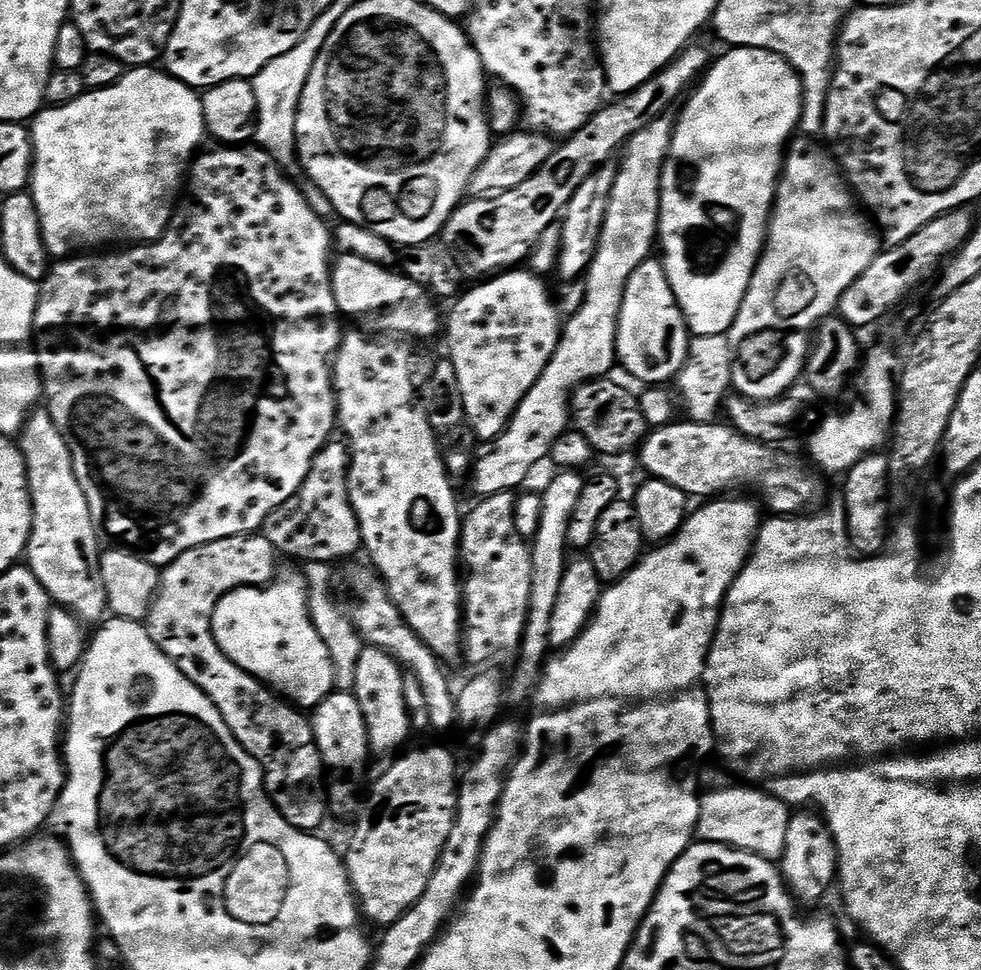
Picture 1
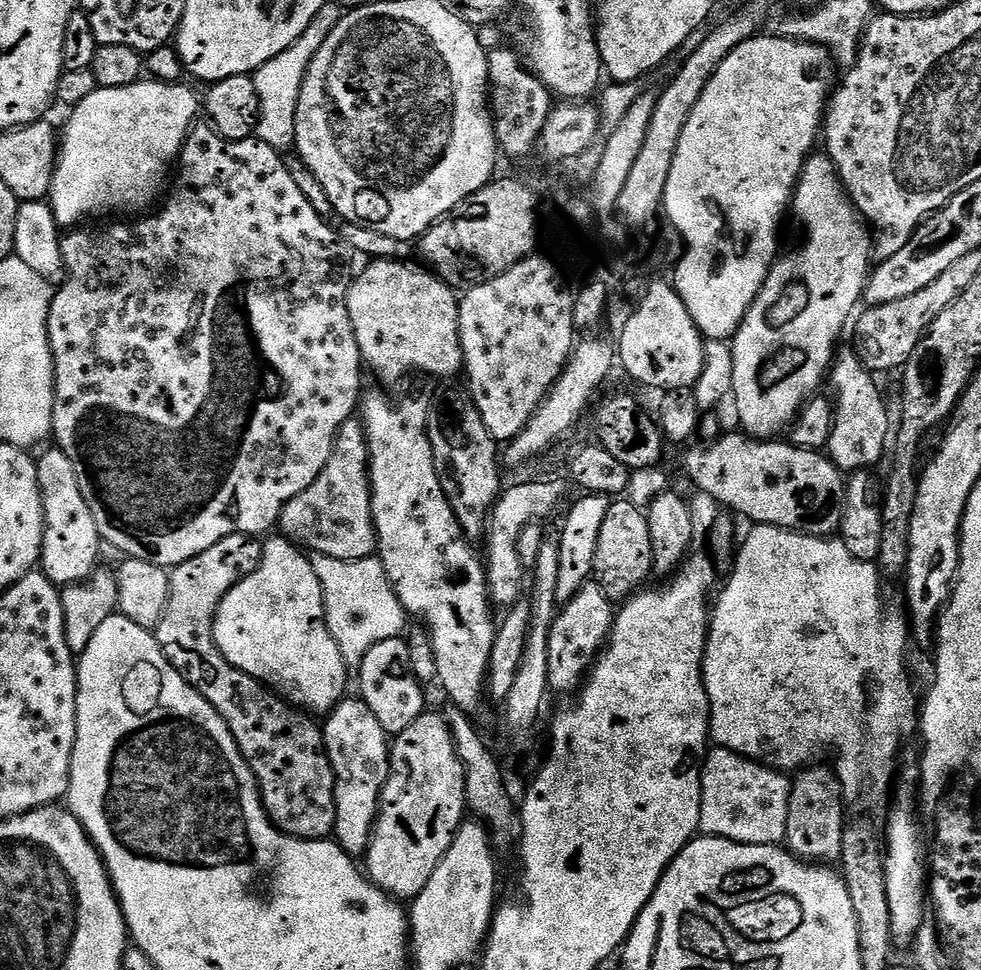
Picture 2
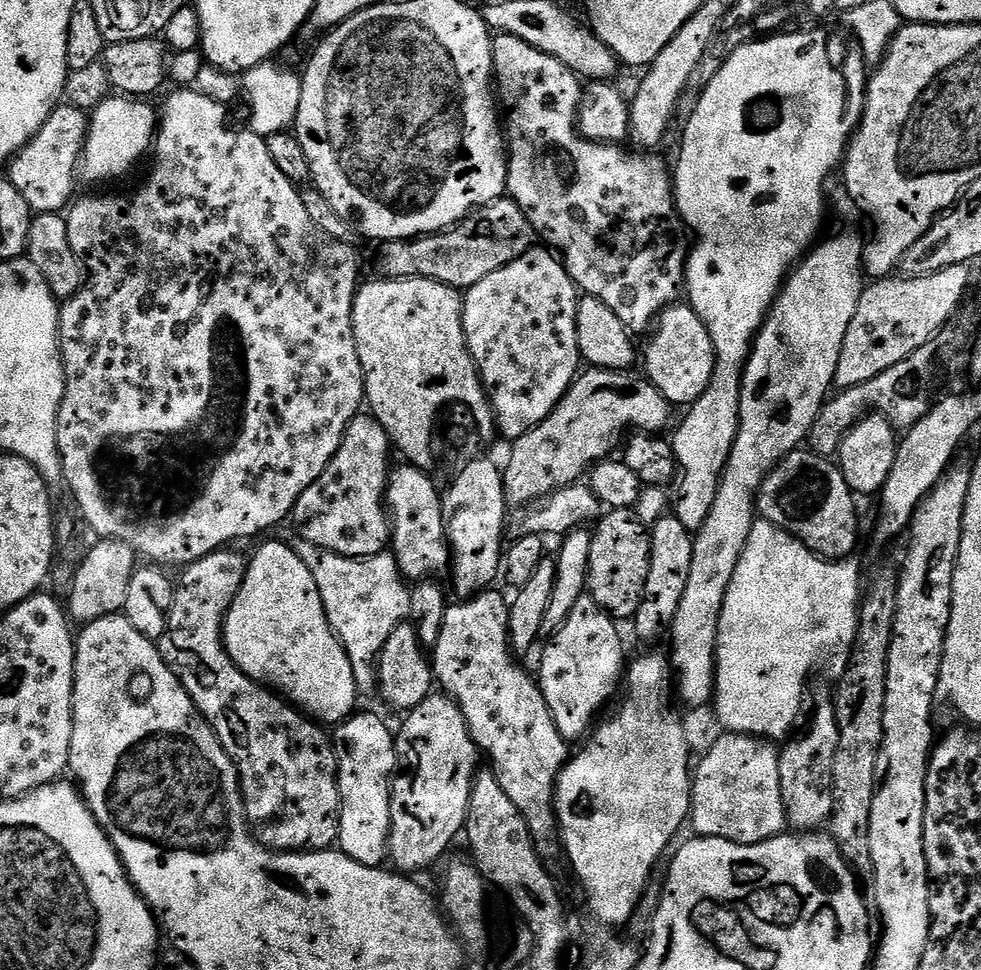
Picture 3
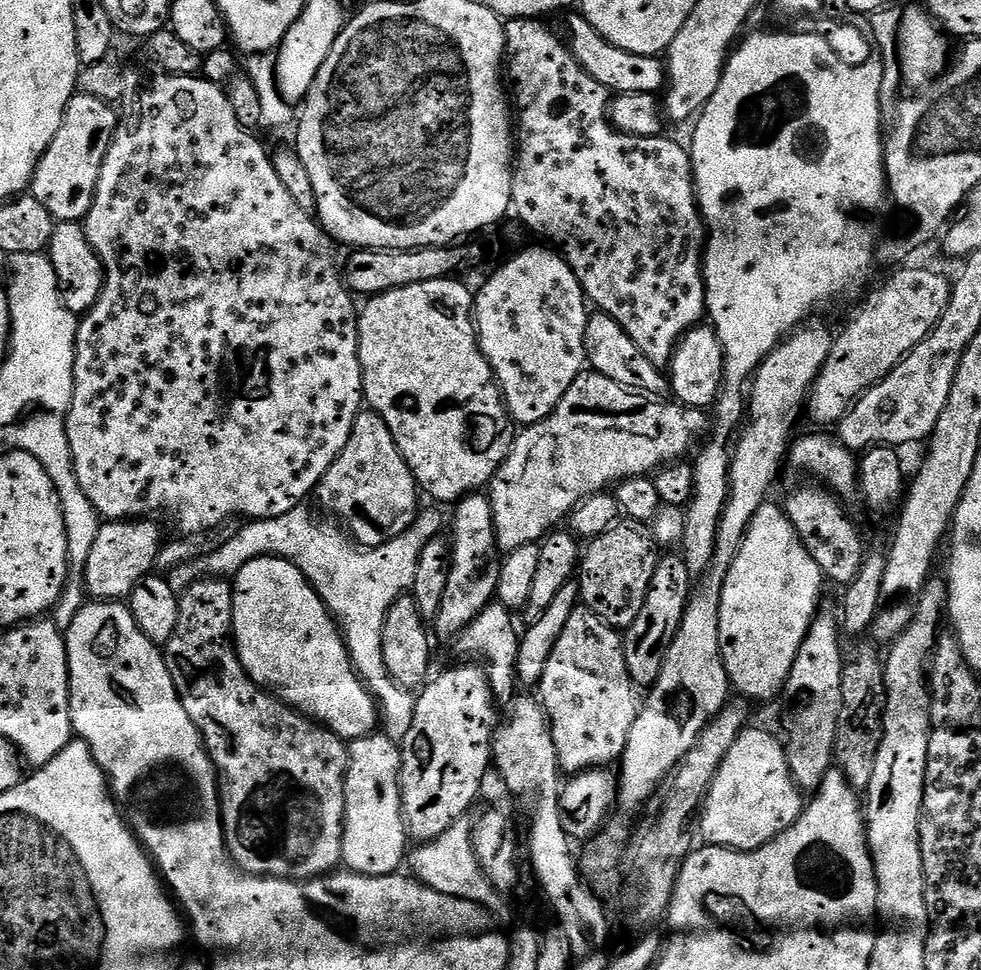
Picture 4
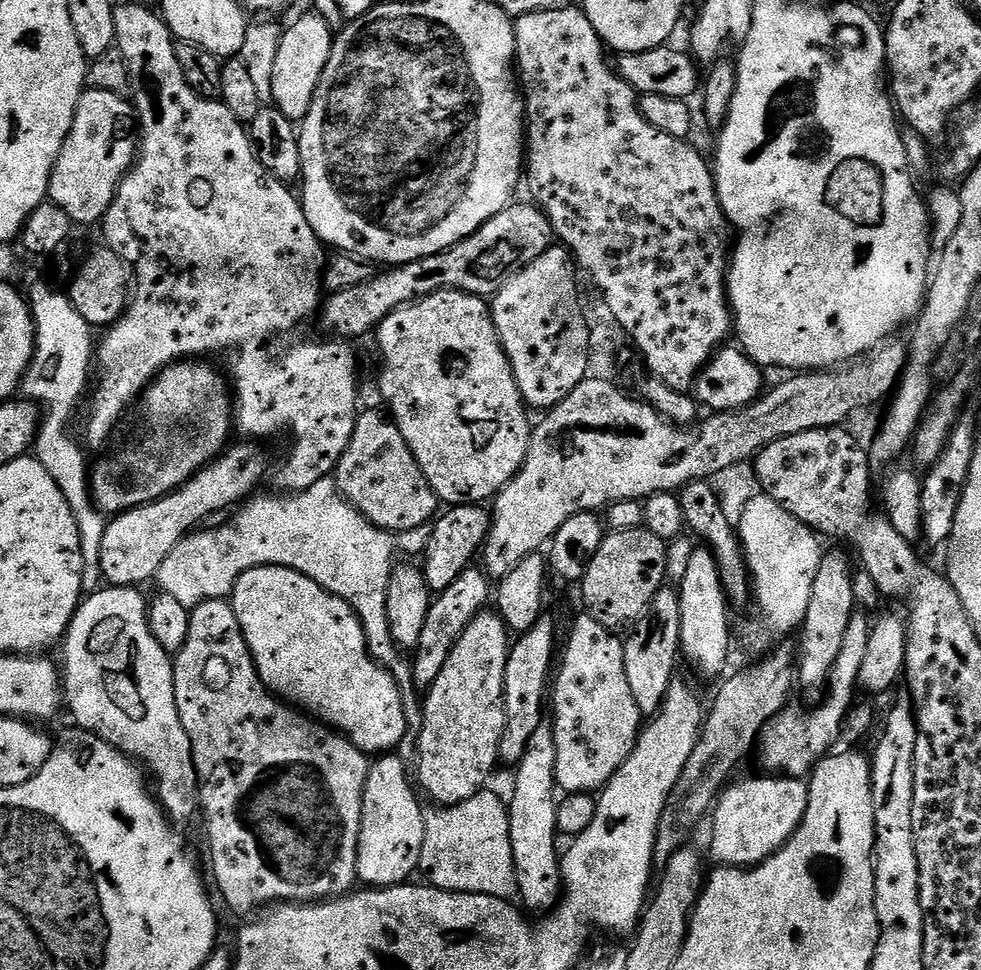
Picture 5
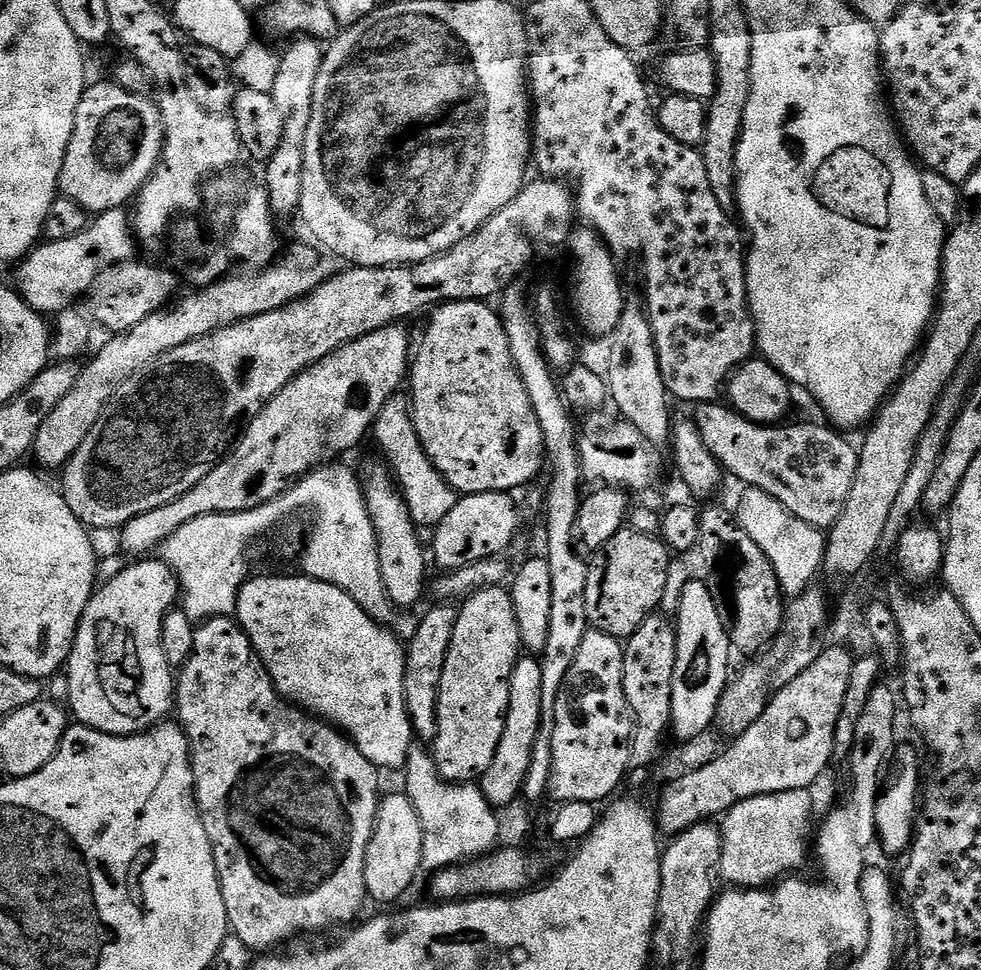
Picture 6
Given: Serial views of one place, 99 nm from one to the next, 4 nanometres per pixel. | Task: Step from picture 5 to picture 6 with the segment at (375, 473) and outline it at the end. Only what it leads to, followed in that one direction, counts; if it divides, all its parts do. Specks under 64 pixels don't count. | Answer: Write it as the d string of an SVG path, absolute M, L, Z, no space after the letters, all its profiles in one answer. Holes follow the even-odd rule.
M397 394L382 406L376 423L372 425L371 439L376 439L380 447L383 463L392 473L399 489L404 493L404 505L410 510L410 518L416 523L417 529L435 529L437 524L454 510L458 499L458 493L446 482L446 478L440 476L435 466L430 462L426 450L416 433L416 427L412 421L412 408L407 395Z

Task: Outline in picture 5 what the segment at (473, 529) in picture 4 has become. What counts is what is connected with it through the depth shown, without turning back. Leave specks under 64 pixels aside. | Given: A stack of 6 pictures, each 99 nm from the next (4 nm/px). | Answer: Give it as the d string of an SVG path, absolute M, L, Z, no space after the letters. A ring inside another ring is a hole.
M469 566L446 590L442 590L432 601L430 610L426 614L426 623L422 625L422 635L418 637L418 646L411 657L412 681L417 689L427 690L434 686L434 678L442 674L442 666L446 666L446 658L450 658L450 650L462 638L466 626L474 622L477 614L485 611L486 603L490 600L490 580L484 575L484 569L480 566Z

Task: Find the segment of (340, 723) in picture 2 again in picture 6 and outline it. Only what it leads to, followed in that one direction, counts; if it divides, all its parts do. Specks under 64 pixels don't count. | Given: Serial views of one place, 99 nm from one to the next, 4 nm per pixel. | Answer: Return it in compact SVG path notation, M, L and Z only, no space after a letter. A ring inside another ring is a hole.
M405 794L399 796L385 795L380 802L380 809L376 815L376 825L374 834L370 838L370 846L366 850L366 890L368 891L368 900L384 904L380 906L392 906L395 900L400 900L412 888L412 883L416 880L416 875L421 875L423 852L423 828L419 822L418 813L411 800Z

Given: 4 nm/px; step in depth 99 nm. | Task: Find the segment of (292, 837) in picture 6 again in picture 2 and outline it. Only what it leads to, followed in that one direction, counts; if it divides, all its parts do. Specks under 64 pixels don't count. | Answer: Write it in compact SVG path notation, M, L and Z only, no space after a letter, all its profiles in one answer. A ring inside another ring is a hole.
M239 532L230 538L222 538L222 542L214 542L210 550L202 550L202 554L171 569L168 601L162 618L154 629L154 635L164 651L164 657L172 663L174 670L178 670L185 682L194 686L194 690L198 690L198 694L202 694L202 698L206 698L206 702L210 702L210 706L214 706L214 710L226 722L230 734L244 755L244 761L256 776L260 785L260 801L264 803L264 809L272 823L286 836L297 836L300 840L322 840L331 837L336 831L336 799L332 793L336 785L336 775L330 766L328 751L324 749L321 725L311 715L280 699L260 681L250 678L245 672L226 662L226 658L216 649L216 639L212 633L212 621L216 619L216 611L222 598L226 598L226 594L238 581L256 569L261 547L259 539Z

